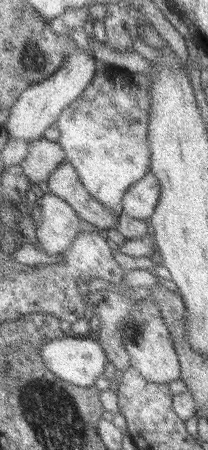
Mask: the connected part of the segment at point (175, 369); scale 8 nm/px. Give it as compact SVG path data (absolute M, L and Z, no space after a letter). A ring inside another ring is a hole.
M139 299L132 304L128 316L124 318L124 326L120 328L122 348L126 351L130 365L144 381L154 384L168 384L179 378L179 364L170 335L164 324L160 311L154 301Z

